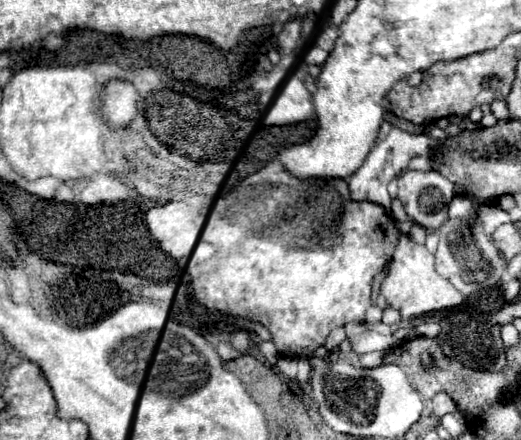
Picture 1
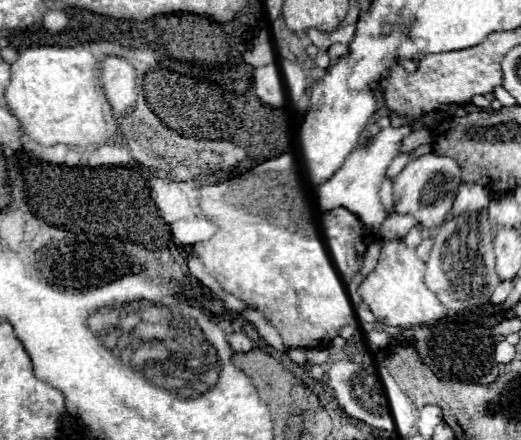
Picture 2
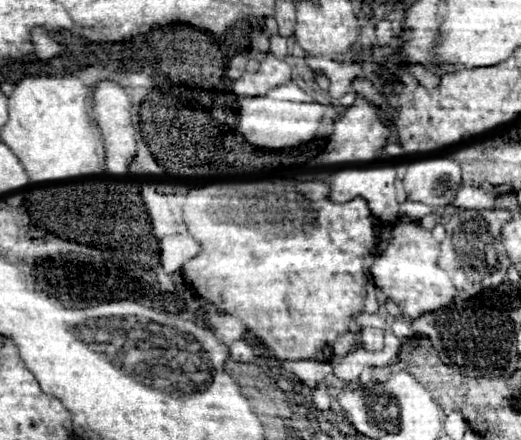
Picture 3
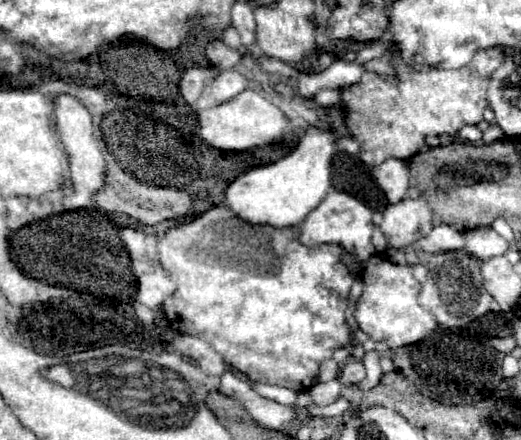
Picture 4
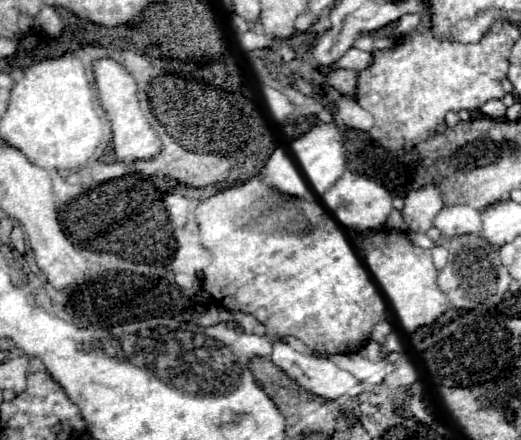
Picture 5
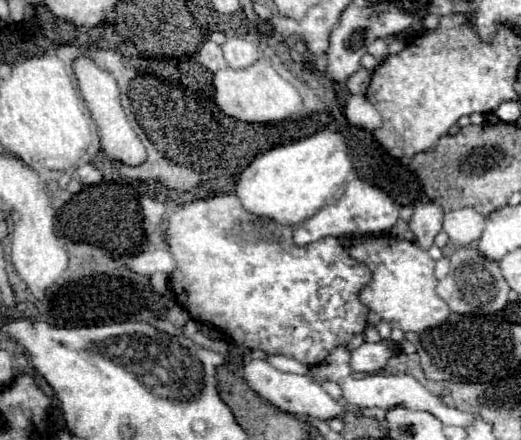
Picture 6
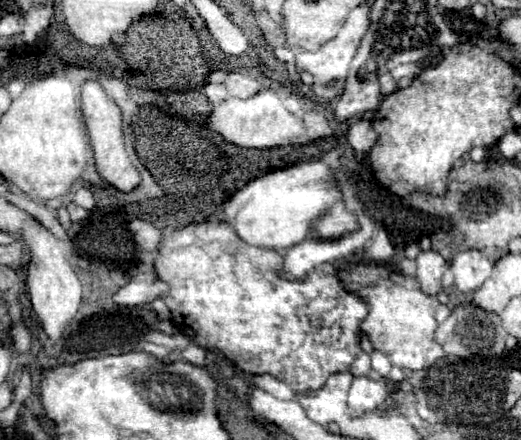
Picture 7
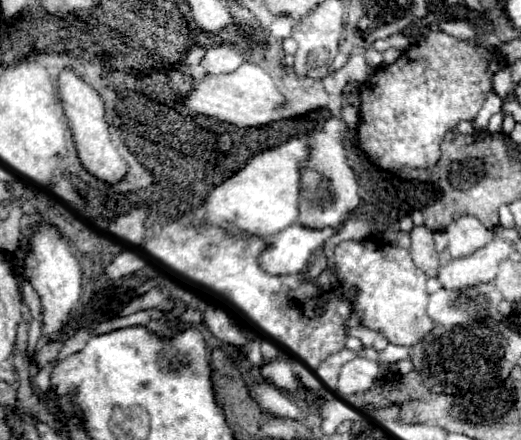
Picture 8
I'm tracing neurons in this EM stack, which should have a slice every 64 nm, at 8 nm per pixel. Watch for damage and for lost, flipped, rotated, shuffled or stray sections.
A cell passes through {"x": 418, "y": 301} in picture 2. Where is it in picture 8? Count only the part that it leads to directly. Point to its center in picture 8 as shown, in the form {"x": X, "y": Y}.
{"x": 393, "y": 298}

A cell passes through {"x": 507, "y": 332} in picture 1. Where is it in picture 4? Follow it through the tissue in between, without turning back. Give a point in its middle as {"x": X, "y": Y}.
{"x": 511, "y": 366}

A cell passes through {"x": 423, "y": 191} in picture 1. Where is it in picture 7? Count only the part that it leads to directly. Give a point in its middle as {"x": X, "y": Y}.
{"x": 430, "y": 265}

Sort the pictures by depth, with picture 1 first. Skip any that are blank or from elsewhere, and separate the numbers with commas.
1, 2, 3, 4, 5, 6, 7, 8

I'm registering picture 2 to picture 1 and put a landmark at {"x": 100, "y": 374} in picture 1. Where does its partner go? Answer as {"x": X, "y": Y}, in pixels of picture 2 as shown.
{"x": 84, "y": 341}

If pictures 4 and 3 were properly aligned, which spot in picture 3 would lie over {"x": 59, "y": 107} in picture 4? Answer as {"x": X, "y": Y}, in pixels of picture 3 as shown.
{"x": 95, "y": 91}

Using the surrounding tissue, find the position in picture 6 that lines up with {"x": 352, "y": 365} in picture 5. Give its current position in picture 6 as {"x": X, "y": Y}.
{"x": 320, "y": 380}

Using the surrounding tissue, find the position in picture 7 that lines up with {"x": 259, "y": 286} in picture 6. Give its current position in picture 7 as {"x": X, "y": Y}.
{"x": 259, "y": 310}

